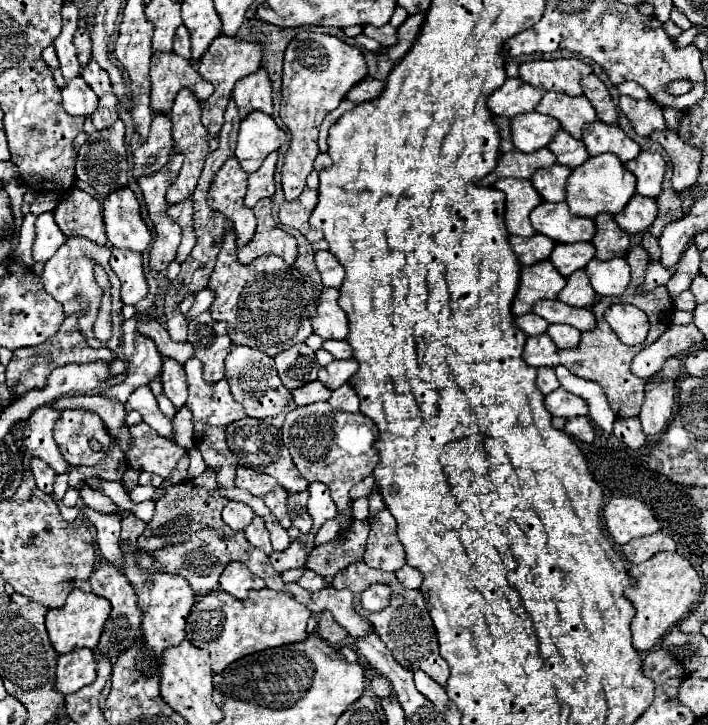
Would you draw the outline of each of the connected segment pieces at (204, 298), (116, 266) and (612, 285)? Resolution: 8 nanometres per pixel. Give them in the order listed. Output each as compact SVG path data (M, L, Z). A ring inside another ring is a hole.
M210 288L200 290L200 292L196 294L196 298L194 298L194 304L192 304L192 308L190 308L190 314L188 314L188 316L190 316L190 318L196 318L198 314L206 312L206 310L210 308L212 300L214 300L214 292L212 292Z
M114 248L110 266L122 282L122 302L136 306L148 294L148 284L142 268L142 254Z
M592 258L584 270L600 296L620 296L630 284L630 266L626 258L612 258L608 262Z

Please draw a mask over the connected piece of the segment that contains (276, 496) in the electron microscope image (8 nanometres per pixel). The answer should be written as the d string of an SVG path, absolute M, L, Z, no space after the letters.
M282 486L274 488L274 490L272 490L272 492L268 492L268 494L266 494L266 498L264 498L266 506L268 506L268 508L270 508L270 512L278 518L278 522L280 522L284 528L290 528L292 524L290 524L288 512L286 512L286 500L288 500L288 492L286 492Z

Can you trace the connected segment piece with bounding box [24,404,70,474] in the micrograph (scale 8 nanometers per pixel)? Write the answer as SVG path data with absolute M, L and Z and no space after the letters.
M44 404L34 410L24 426L24 446L34 458L44 460L56 474L66 474L70 470L70 464L64 462L64 456L60 454L52 436L54 424L60 414L62 410L52 408L52 404Z

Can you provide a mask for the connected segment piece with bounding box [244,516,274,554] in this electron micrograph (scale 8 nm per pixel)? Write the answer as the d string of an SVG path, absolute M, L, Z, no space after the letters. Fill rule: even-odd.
M254 516L254 520L246 526L244 534L246 534L248 542L250 542L252 546L256 546L258 550L264 550L264 554L272 554L272 552L274 552L274 548L272 548L272 544L270 544L268 530L266 530L266 526L264 526L264 520L262 520L262 518Z

